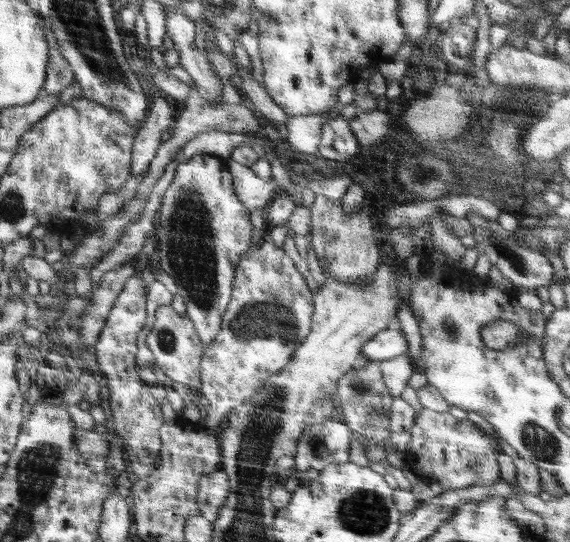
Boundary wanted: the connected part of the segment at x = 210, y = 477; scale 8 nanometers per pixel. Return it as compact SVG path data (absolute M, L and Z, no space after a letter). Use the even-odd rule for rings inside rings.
M212 471L202 475L202 479L198 481L198 497L196 504L200 508L200 513L208 521L216 521L220 507L224 505L226 497L230 495L230 482L228 482L228 474L222 471Z

